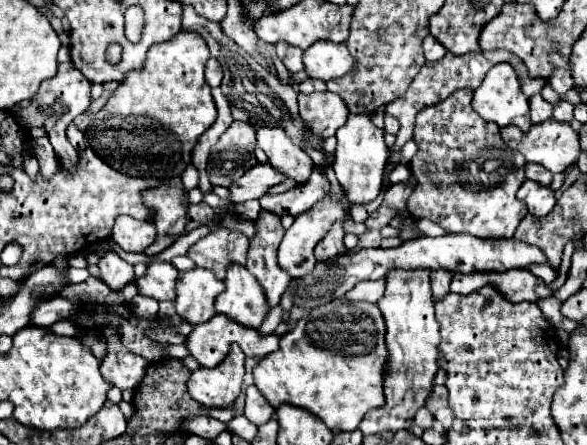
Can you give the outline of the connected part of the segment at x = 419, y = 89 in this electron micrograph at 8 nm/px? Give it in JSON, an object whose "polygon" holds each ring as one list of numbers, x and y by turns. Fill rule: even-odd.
{"polygon":[[478,51,478,53,466,53,466,55,446,53,440,61,434,61,434,63,426,61,424,67,420,69,420,73,414,77,412,85,408,87,408,91,402,97,398,97,396,101,386,105,386,115,392,115,400,121,400,133,396,135,398,139,396,139,394,149,400,151,402,145,412,139,412,121,414,121,414,117,420,109,424,109,426,105,436,105,436,101,444,101,446,97,450,97,458,89,476,89,482,83,484,75,490,71,490,67,494,67,496,63,502,63,502,61,508,61,516,69,522,91,528,91,526,93,528,97,540,93,540,89,544,87,546,81,544,79,530,79,528,73,526,73,526,65,520,61,520,57,516,57,510,51]]}

